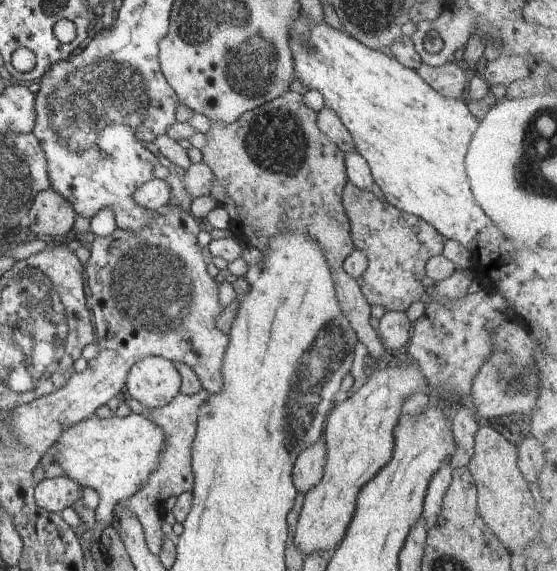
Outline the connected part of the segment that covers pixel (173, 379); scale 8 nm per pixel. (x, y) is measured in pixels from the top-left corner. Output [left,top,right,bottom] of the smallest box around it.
[124,357,180,409]

